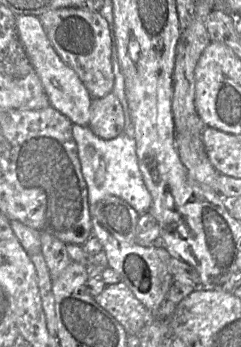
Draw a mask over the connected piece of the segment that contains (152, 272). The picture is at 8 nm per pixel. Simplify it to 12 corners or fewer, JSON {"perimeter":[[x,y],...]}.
{"perimeter":[[107,195],[89,205],[92,236],[145,307],[147,324],[172,276],[135,241],[139,214]]}

